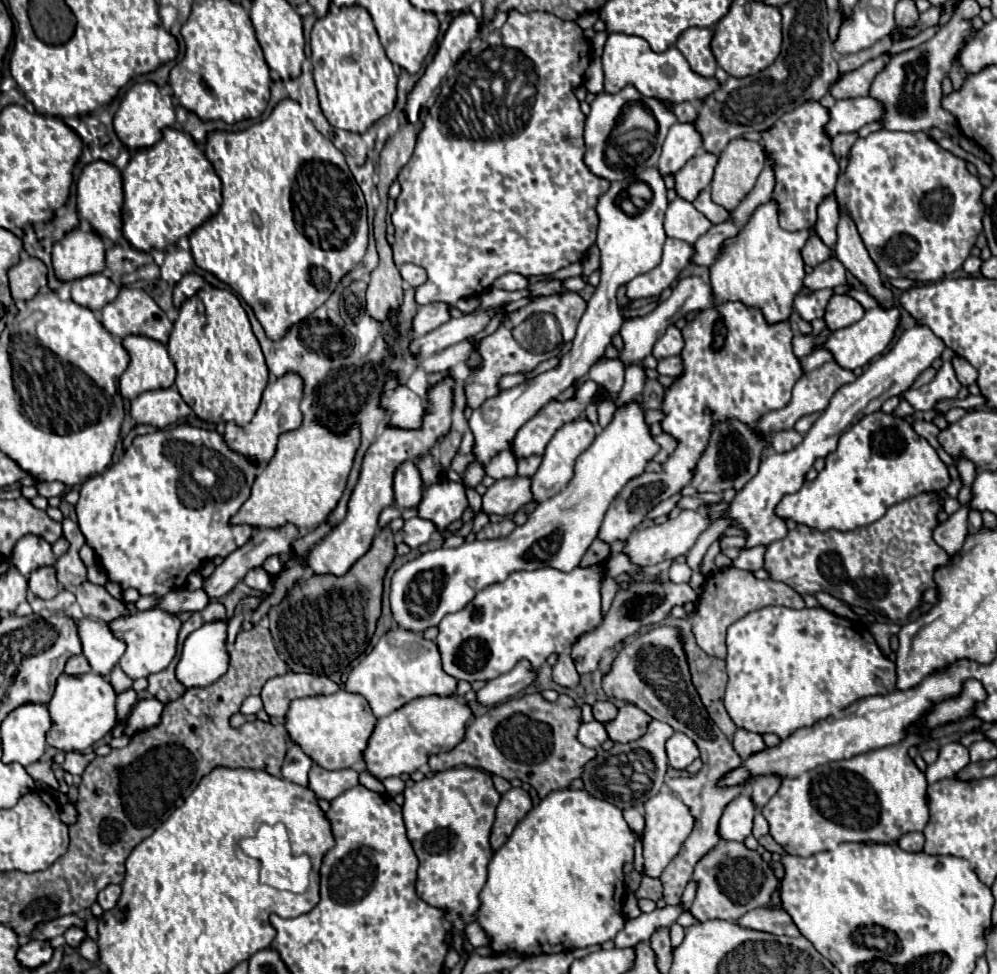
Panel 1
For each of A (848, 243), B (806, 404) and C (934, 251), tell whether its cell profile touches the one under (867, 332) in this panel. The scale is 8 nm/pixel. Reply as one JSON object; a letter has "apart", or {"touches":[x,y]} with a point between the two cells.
{"A":{"touches":[885,308]},"B":{"touches":[843,367]},"C":"apart"}

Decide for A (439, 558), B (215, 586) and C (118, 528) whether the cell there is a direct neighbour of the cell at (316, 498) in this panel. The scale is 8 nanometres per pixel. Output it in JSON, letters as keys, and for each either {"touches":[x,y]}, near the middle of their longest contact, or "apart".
{"A":"apart","B":{"touches":[279,528]},"C":{"touches":[242,504]}}

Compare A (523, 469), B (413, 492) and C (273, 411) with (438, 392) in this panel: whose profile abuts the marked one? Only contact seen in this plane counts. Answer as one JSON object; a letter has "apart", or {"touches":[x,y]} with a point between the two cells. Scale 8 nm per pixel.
{"A":"apart","B":{"touches":[394,476]},"C":"apart"}

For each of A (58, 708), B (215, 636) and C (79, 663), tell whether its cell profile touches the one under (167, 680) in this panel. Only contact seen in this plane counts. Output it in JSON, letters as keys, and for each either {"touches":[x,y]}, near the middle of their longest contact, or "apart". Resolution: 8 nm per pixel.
{"A":"apart","B":{"touches":[176,676]},"C":"apart"}

